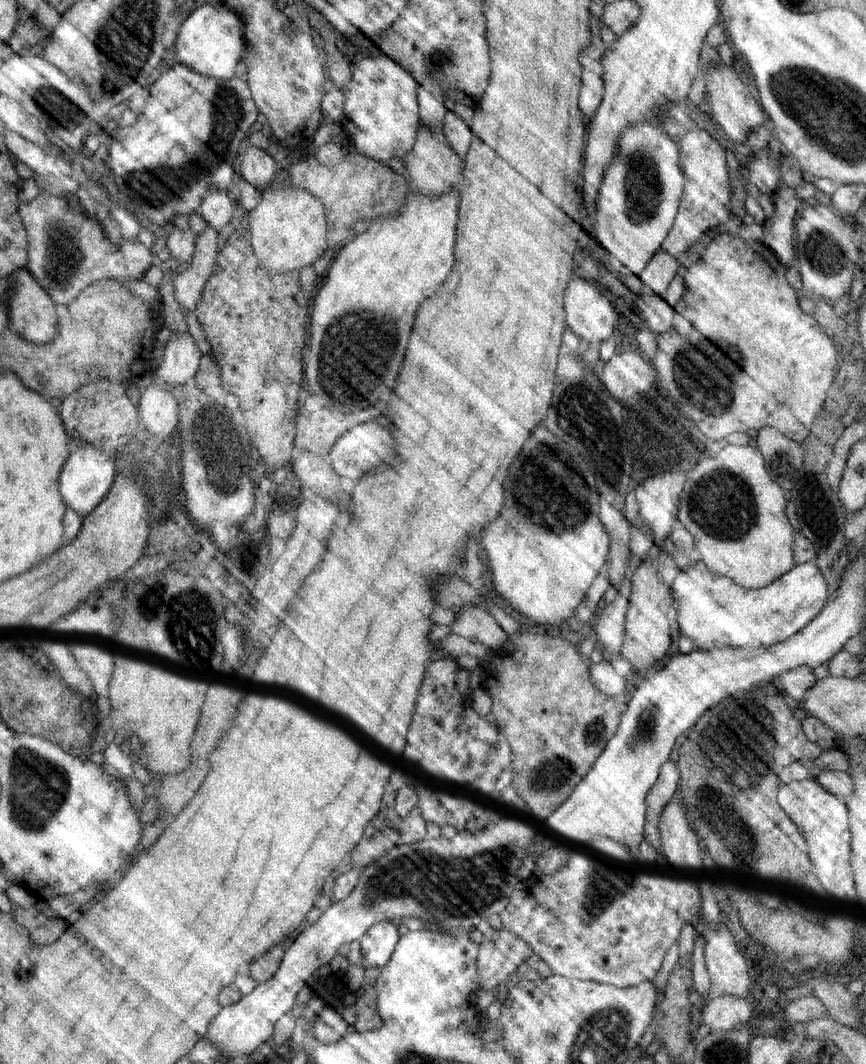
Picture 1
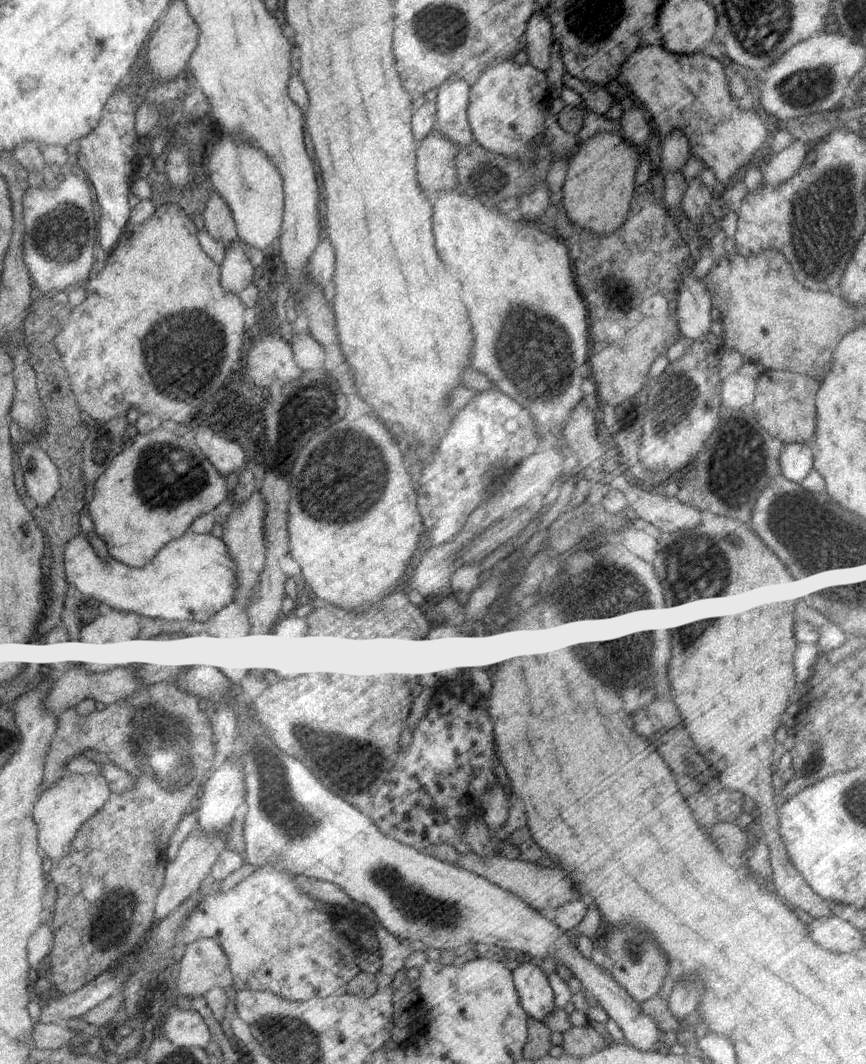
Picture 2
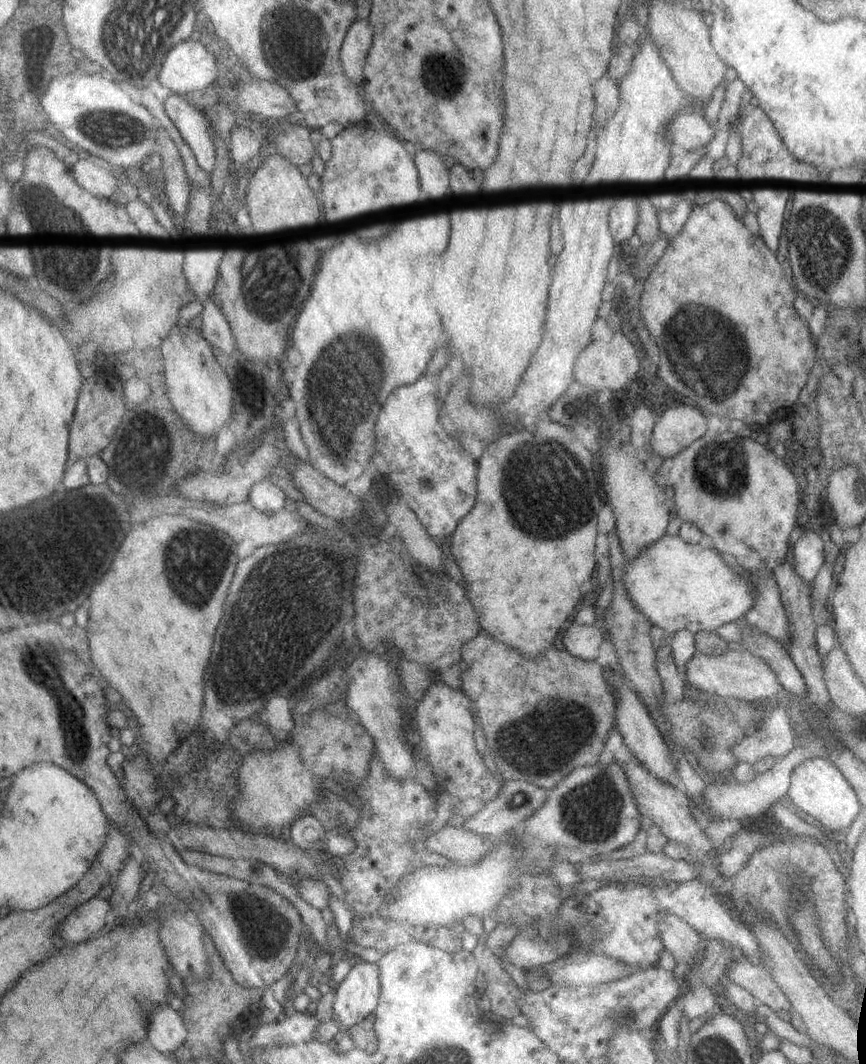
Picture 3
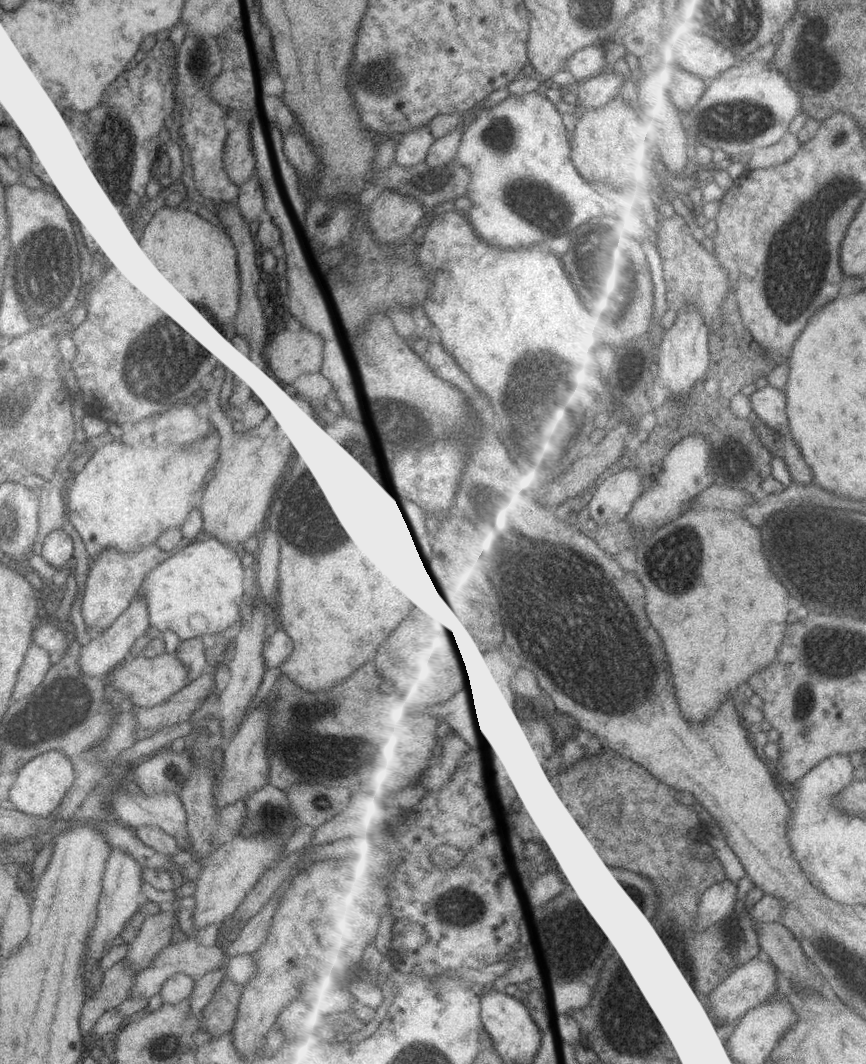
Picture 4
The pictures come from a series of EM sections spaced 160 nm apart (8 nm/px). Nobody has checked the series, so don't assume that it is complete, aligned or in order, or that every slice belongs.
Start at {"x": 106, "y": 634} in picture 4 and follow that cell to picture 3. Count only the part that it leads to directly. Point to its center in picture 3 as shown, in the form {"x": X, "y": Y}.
{"x": 763, "y": 647}

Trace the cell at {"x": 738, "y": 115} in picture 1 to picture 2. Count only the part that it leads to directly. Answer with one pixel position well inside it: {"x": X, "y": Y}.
{"x": 170, "y": 50}

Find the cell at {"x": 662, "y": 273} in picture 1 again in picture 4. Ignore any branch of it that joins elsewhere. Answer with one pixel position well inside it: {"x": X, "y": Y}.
{"x": 239, "y": 162}

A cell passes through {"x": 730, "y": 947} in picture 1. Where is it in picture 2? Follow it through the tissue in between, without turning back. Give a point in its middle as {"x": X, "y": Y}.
{"x": 204, "y": 966}

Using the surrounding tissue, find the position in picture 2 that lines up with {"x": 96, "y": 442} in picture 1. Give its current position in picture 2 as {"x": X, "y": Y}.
{"x": 791, "y": 420}

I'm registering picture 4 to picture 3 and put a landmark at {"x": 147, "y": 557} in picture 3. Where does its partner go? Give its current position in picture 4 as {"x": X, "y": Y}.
{"x": 722, "y": 563}

